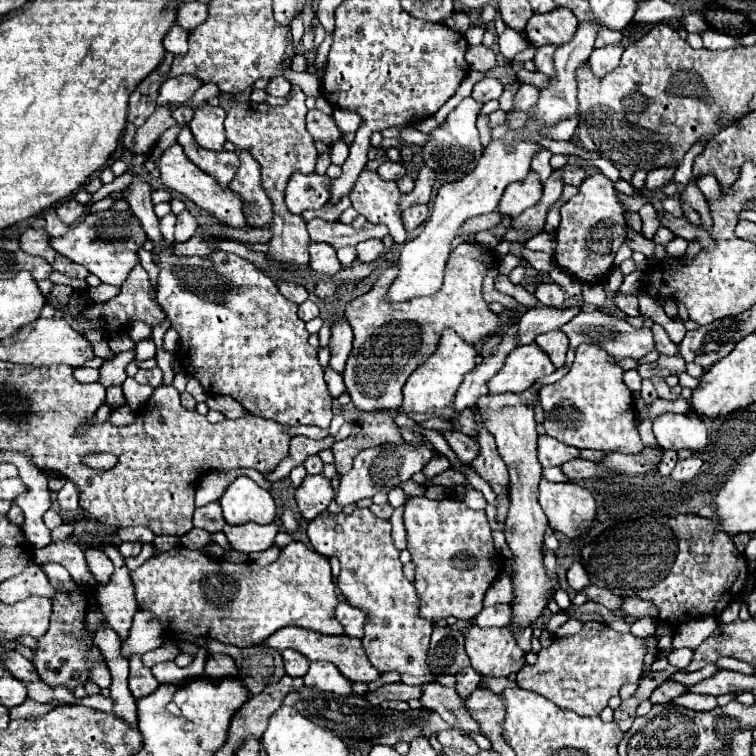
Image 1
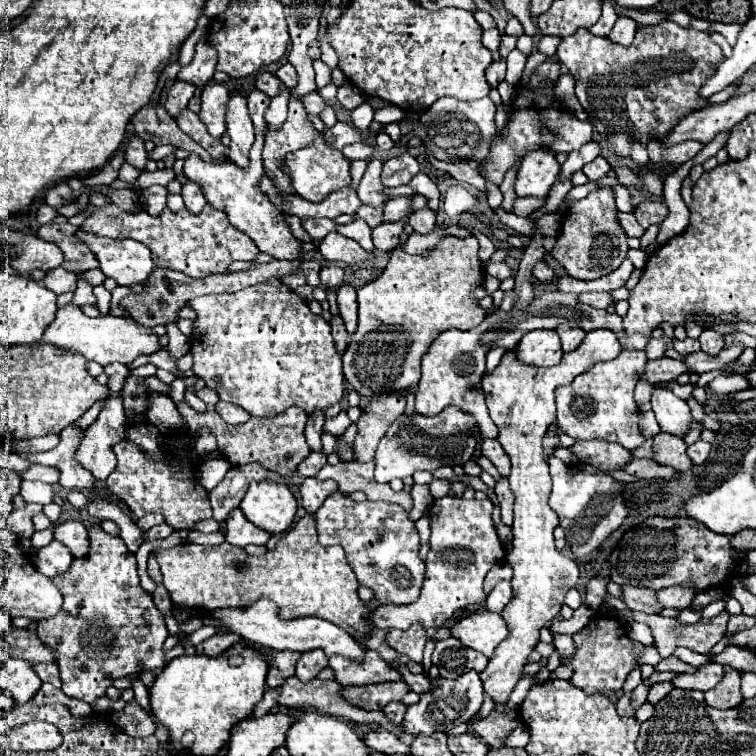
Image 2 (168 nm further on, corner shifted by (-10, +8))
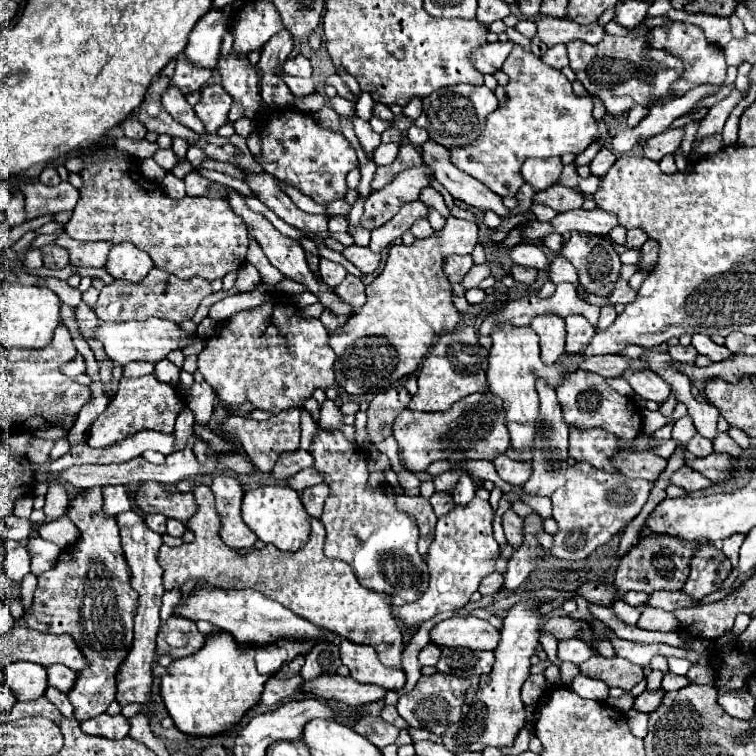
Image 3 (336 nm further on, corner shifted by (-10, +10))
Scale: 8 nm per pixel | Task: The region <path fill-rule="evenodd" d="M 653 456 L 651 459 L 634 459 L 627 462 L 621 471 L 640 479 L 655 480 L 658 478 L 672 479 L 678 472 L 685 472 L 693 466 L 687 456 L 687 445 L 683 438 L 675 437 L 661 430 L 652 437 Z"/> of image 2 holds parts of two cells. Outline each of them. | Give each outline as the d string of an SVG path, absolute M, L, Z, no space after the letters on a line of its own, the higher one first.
M661 430L653 440L653 461L673 468L677 472L685 472L693 466L693 462L687 456L687 445L683 438L675 437Z
M632 458L630 462L627 462L626 466L623 466L620 470L629 473L629 475L638 477L639 480L655 480L658 478L672 479L678 476L678 472L673 470L673 468L659 465L659 463L653 461L653 458Z

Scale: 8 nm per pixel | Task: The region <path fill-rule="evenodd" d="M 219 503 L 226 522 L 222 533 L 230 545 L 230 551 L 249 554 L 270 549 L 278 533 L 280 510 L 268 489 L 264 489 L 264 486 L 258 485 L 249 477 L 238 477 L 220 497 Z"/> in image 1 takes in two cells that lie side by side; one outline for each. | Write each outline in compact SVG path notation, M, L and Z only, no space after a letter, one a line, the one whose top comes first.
M238 477L234 483L229 485L225 494L219 499L222 514L228 525L244 525L245 523L257 523L257 525L270 525L278 521L280 510L274 496L264 486L258 485L249 477Z
M278 521L270 525L245 523L244 525L224 525L222 533L230 545L230 551L254 553L270 549L277 535Z

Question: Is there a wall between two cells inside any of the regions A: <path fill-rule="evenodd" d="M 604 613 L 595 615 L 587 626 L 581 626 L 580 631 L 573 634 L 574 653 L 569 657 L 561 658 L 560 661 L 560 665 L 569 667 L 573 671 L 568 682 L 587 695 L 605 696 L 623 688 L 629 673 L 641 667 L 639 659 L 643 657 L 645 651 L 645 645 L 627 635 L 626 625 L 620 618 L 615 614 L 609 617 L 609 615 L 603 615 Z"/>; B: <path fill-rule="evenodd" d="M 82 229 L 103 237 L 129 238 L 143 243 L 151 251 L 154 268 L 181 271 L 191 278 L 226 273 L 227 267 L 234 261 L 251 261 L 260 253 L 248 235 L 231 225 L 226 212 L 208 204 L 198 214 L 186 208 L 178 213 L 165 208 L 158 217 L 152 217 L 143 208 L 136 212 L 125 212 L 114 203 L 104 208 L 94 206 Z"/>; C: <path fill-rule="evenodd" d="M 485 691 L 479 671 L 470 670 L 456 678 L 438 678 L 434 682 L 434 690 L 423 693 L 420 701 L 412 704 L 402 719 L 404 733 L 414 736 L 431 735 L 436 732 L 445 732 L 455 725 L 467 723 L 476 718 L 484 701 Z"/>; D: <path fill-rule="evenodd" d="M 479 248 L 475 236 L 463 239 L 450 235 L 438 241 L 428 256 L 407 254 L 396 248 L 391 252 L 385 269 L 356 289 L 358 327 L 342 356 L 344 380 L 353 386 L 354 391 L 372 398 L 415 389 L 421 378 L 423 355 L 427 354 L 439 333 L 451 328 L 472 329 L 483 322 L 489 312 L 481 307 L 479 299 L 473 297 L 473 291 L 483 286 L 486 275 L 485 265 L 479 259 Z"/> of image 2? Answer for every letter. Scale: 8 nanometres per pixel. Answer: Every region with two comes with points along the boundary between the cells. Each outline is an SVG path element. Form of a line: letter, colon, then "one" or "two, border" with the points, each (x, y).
A: one
B: one
C: one
D: one

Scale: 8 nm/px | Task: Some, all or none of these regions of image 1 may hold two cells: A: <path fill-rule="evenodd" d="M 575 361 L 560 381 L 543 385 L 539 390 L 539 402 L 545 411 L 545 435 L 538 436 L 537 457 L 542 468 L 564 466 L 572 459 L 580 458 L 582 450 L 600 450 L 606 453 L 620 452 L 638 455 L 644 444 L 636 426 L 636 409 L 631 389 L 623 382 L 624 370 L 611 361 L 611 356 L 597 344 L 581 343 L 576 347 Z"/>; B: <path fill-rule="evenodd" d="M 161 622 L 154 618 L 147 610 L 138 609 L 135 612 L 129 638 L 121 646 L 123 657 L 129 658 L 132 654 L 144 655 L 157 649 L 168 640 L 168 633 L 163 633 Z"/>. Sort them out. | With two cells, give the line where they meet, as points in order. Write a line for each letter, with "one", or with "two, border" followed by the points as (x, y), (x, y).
A: two, border (545, 434), (566, 444), (576, 446), (581, 450)
B: one

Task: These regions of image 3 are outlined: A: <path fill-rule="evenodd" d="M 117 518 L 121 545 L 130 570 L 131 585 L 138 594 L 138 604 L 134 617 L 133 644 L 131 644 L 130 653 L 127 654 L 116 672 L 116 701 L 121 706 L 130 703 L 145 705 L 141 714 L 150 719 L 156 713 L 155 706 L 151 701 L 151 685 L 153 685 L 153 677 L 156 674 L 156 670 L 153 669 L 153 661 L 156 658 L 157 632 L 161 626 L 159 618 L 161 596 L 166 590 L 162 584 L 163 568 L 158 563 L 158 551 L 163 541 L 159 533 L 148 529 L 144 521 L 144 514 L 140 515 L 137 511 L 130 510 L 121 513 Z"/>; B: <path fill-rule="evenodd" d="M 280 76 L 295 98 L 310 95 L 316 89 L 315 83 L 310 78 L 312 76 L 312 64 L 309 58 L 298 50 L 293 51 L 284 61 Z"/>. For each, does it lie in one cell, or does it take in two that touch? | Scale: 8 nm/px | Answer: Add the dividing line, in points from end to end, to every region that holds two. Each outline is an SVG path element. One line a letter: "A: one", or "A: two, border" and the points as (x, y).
A: one
B: two, border (282, 72), (296, 75), (309, 78)

